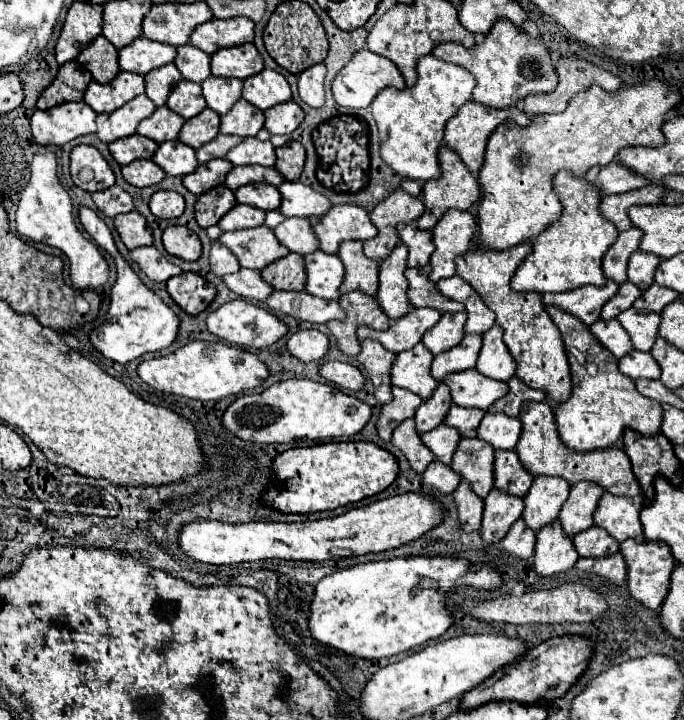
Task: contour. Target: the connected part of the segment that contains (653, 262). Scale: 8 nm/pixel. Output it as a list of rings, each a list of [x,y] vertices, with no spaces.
[[[636,250],[628,260],[628,280],[644,292],[654,282],[654,272],[660,264],[660,258],[642,250]]]

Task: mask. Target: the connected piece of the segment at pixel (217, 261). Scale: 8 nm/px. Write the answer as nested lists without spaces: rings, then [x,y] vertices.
[[[212,242],[212,250],[210,250],[210,270],[216,276],[226,276],[232,272],[240,270],[238,260],[234,258],[234,254],[230,254],[230,250],[218,242]]]

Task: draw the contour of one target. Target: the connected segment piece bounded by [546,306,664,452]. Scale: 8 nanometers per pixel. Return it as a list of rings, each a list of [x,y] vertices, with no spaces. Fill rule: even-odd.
[[[548,306],[546,310],[558,326],[566,346],[566,354],[572,362],[572,394],[554,410],[560,440],[574,452],[596,452],[620,446],[626,428],[632,428],[648,438],[658,434],[664,416],[662,406],[636,390],[634,382],[618,370],[618,360],[606,348],[602,348],[602,344],[580,320],[554,306]]]

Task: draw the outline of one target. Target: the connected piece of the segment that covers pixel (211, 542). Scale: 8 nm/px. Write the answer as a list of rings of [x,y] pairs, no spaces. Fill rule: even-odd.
[[[402,494],[348,510],[334,518],[314,522],[244,522],[228,524],[220,520],[188,522],[178,532],[178,546],[188,558],[206,564],[238,564],[268,558],[282,560],[338,560],[368,552],[398,548],[426,534],[442,520],[440,506],[426,494]]]

